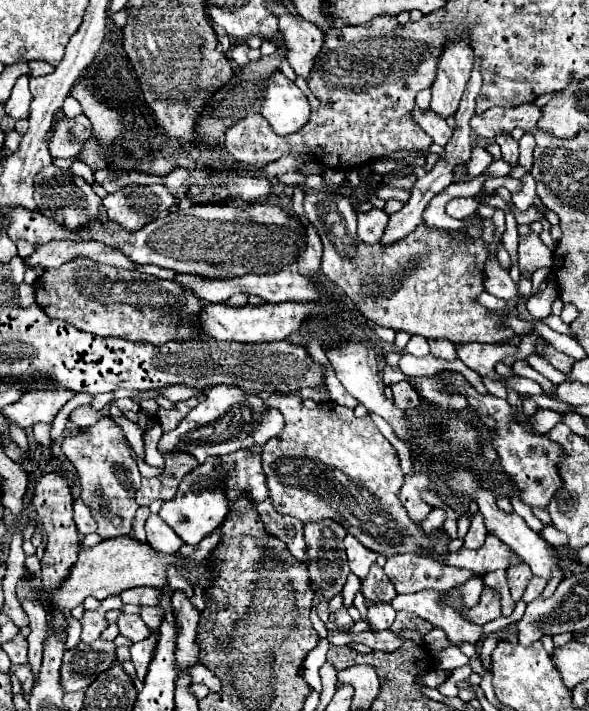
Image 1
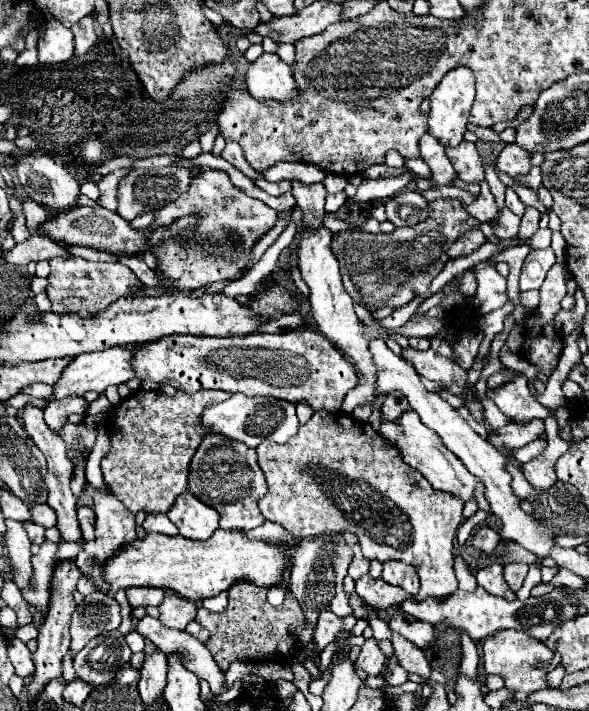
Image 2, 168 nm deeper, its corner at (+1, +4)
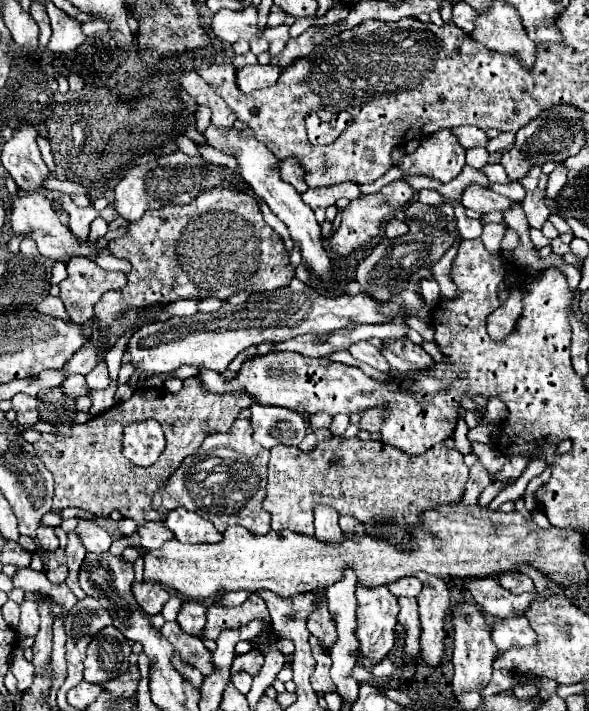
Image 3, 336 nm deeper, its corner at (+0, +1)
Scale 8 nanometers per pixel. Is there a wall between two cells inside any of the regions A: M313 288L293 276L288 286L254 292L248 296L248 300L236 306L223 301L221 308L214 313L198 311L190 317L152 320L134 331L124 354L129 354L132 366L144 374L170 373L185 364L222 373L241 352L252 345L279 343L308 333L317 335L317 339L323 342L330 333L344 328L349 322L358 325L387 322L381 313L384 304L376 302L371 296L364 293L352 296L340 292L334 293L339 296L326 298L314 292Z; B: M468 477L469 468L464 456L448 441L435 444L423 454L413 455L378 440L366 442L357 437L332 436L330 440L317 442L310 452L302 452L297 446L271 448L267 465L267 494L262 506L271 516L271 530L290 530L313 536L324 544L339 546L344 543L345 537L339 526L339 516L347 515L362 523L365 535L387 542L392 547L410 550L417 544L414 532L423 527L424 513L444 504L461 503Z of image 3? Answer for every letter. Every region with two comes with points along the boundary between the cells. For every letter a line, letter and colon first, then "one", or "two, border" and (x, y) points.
A: one
B: two, border (339, 515), (329, 505), (319, 504), (313, 510), (313, 535)

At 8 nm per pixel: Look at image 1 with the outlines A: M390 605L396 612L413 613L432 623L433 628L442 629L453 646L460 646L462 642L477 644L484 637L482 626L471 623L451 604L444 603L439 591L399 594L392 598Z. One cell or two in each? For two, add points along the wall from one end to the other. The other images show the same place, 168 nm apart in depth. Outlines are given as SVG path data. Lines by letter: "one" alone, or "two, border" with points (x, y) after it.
A: one

